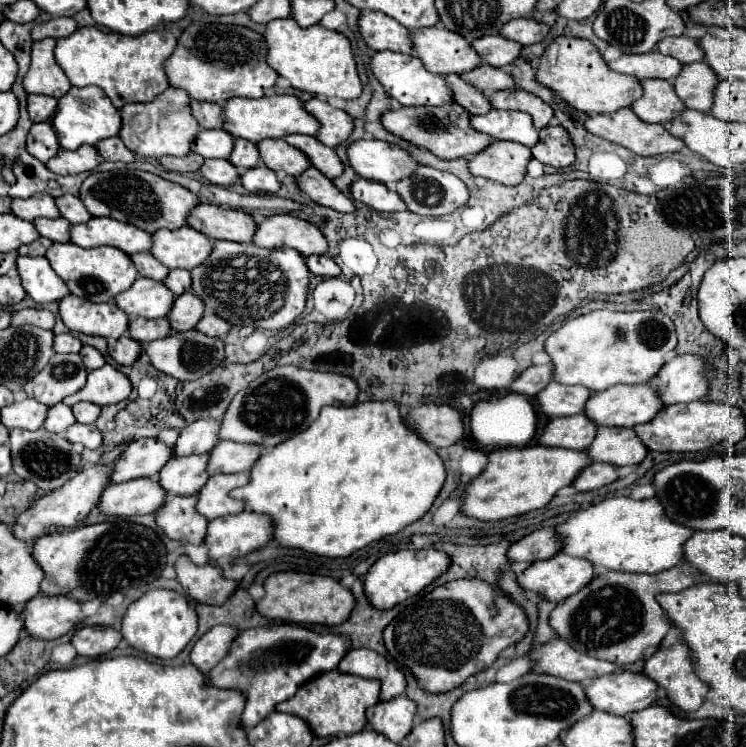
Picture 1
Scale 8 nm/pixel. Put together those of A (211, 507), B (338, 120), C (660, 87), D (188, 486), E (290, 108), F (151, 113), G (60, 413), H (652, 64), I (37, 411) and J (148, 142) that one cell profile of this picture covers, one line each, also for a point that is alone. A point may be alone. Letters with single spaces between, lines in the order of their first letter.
A
B
C
D
E
F J
G
H
I

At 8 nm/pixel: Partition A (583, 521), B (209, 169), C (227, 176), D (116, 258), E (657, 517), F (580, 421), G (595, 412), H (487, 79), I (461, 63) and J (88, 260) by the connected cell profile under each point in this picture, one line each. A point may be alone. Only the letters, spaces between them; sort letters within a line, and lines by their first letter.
A E
B C
D J
F
G
H
I

